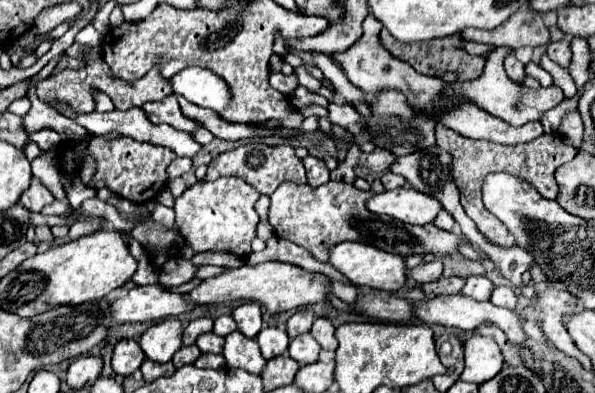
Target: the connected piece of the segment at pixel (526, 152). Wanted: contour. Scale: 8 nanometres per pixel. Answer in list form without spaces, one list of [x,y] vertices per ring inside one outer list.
[[[443,123],[437,125],[437,145],[449,153],[453,153],[453,167],[451,167],[451,175],[461,191],[461,205],[465,209],[465,213],[475,221],[477,229],[493,243],[493,245],[499,245],[499,247],[513,247],[517,245],[509,235],[507,235],[507,229],[501,225],[501,221],[497,217],[493,217],[483,201],[481,201],[481,183],[483,179],[489,175],[489,173],[497,173],[497,171],[503,171],[503,173],[509,173],[509,175],[515,175],[515,177],[521,177],[525,179],[527,183],[531,183],[539,193],[541,197],[545,199],[555,199],[557,193],[559,193],[559,187],[557,187],[557,181],[555,181],[555,171],[557,167],[561,167],[563,163],[571,161],[575,157],[575,147],[563,143],[562,136],[558,133],[551,133],[541,135],[537,137],[535,141],[529,141],[529,143],[523,143],[523,145],[513,145],[513,147],[505,147],[505,145],[497,145],[497,143],[489,143],[489,141],[475,141],[475,139],[467,139],[467,137],[461,137],[459,133],[447,129]]]

